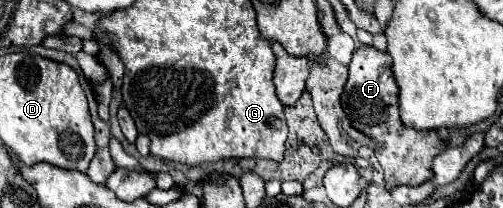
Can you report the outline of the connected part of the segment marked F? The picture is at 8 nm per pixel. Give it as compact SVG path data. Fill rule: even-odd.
M360 46L352 54L350 62L350 78L344 86L342 104L348 112L354 128L372 136L378 144L376 158L384 168L386 188L396 184L420 186L432 176L432 160L446 146L440 142L436 132L416 132L412 128L404 128L404 124L396 124L398 104L396 104L396 82L392 80L392 58L388 52L380 52L374 46Z

